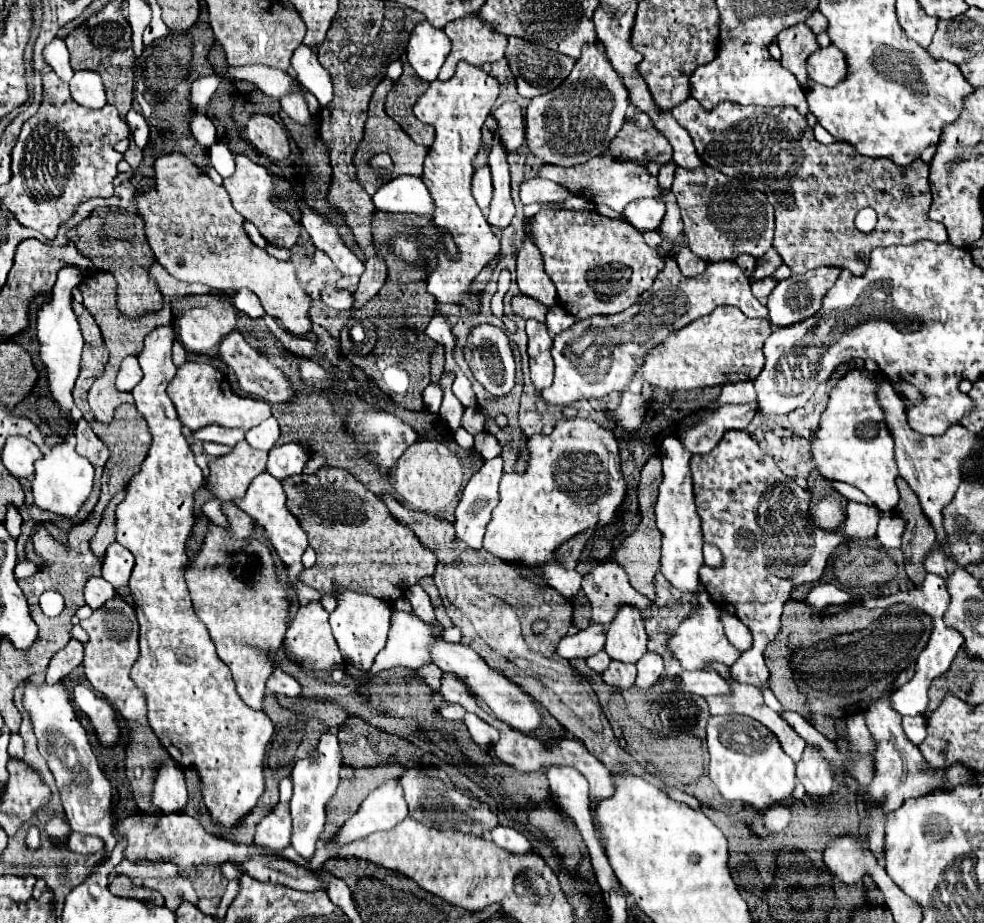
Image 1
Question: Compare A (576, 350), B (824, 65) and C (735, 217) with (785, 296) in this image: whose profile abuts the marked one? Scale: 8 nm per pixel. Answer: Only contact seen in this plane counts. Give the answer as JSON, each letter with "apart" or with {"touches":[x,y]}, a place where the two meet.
{"A":{"touches":[767,309]},"B":"apart","C":"apart"}

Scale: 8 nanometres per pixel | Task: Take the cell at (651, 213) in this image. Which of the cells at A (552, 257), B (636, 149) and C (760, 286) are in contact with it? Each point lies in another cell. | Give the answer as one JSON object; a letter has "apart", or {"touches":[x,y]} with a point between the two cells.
{"A":{"touches":[633,226]},"B":"apart","C":"apart"}

